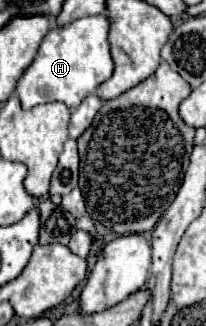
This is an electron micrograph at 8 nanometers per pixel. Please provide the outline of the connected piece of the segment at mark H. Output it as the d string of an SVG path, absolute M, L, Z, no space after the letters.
M83 17L65 27L51 27L43 37L35 61L27 67L17 83L17 95L23 109L31 109L41 103L61 101L69 109L75 109L89 93L113 75L113 59L109 53L109 17Z

